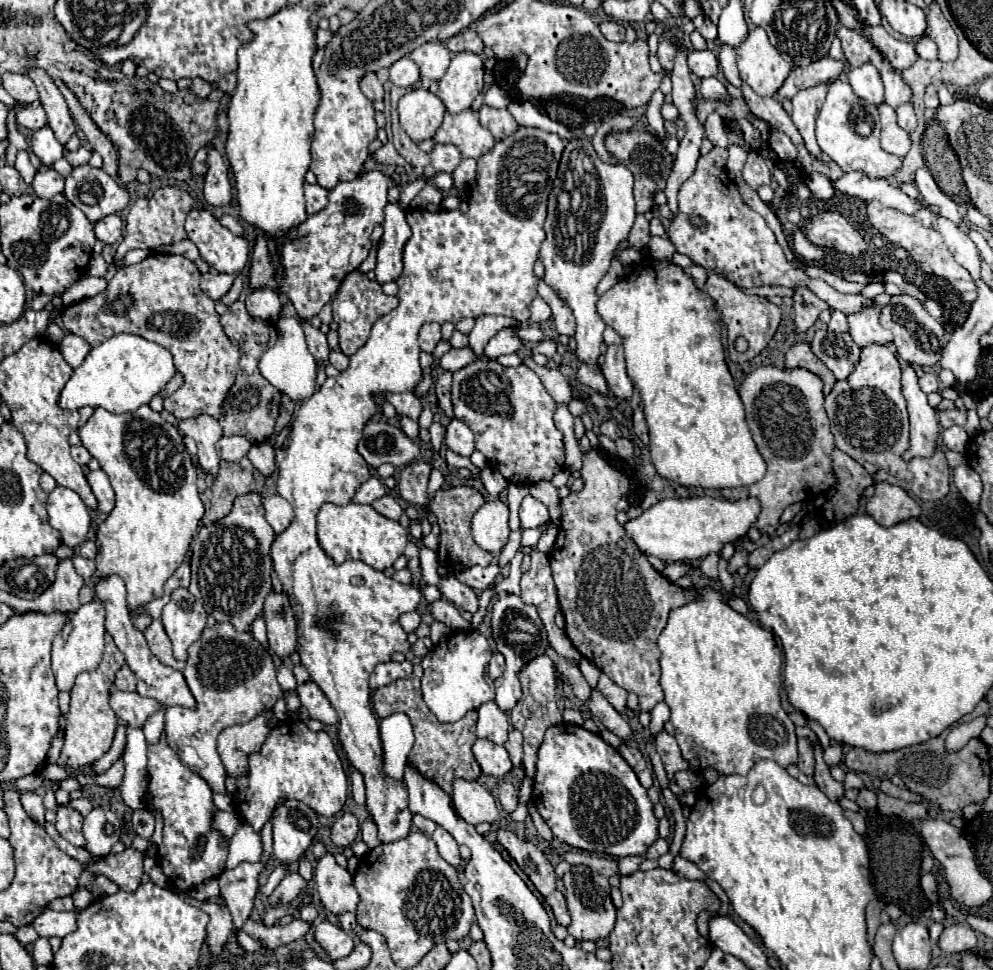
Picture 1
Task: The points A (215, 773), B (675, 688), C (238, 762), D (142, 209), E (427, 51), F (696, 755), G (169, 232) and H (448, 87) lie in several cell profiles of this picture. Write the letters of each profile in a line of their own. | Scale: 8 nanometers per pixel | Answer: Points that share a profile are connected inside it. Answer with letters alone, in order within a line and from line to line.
A
B F
C
D G
E
H

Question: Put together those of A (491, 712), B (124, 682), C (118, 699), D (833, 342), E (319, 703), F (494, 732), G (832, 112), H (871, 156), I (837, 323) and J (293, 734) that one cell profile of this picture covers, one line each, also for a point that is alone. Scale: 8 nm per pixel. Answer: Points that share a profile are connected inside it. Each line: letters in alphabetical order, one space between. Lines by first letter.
A F
B
C
D
E
G H
I
J

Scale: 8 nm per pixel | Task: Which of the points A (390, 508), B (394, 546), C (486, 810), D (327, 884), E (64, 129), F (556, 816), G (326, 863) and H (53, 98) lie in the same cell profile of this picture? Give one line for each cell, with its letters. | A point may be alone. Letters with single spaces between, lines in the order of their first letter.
A
B
C
D G
E H
F

